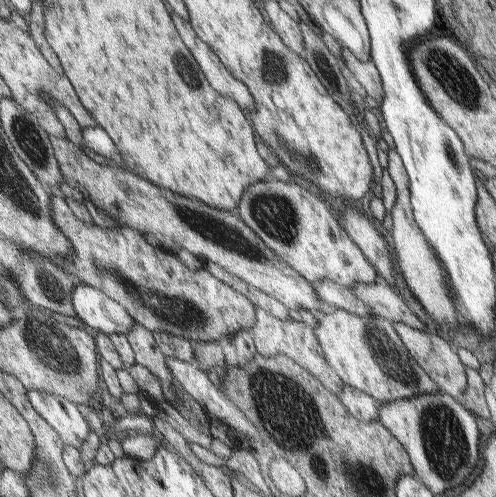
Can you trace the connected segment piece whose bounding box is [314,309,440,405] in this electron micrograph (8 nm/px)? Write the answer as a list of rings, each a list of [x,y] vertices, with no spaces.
[[[337,309],[318,318],[314,332],[319,338],[325,361],[344,384],[372,396],[378,405],[410,399],[424,393],[440,393],[439,385],[412,359],[412,354],[392,322],[384,319],[384,316],[362,317]]]

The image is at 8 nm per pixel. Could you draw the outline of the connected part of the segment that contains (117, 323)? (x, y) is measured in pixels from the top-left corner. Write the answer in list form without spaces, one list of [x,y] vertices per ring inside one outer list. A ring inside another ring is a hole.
[[[76,282],[71,300],[77,317],[84,324],[108,336],[126,335],[136,324],[125,306],[85,283]]]

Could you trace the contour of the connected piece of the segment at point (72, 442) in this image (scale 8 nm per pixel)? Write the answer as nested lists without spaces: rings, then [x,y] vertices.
[[[27,390],[29,404],[59,434],[63,444],[80,450],[88,437],[89,424],[76,402],[58,394]]]

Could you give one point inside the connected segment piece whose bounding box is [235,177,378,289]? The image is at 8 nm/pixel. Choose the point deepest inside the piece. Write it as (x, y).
(293, 222)

